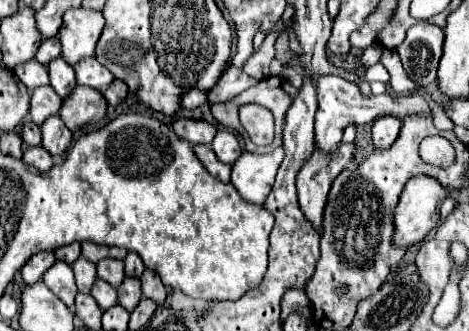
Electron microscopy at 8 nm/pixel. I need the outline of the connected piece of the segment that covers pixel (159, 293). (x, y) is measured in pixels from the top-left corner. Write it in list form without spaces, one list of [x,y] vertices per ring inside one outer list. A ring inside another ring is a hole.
[[[146,269],[146,271],[142,273],[140,281],[142,281],[142,293],[144,293],[144,297],[148,297],[148,299],[152,299],[154,303],[162,305],[164,299],[166,299],[166,289],[164,289],[160,277],[158,277],[154,271]]]

